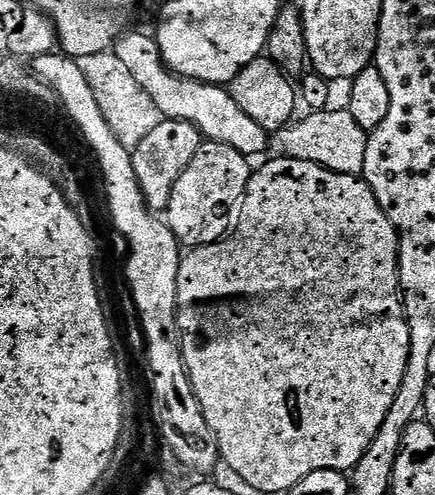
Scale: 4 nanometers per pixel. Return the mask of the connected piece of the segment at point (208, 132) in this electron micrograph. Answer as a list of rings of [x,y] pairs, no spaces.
[[[135,29],[129,30],[116,40],[114,50],[116,56],[125,63],[126,70],[138,80],[142,89],[146,89],[146,94],[153,99],[154,105],[158,105],[164,118],[186,121],[197,127],[207,142],[230,145],[230,149],[238,149],[238,153],[249,157],[269,150],[270,133],[239,107],[227,86],[184,79],[181,75],[174,74],[164,63],[160,47],[151,34],[143,35]]]

